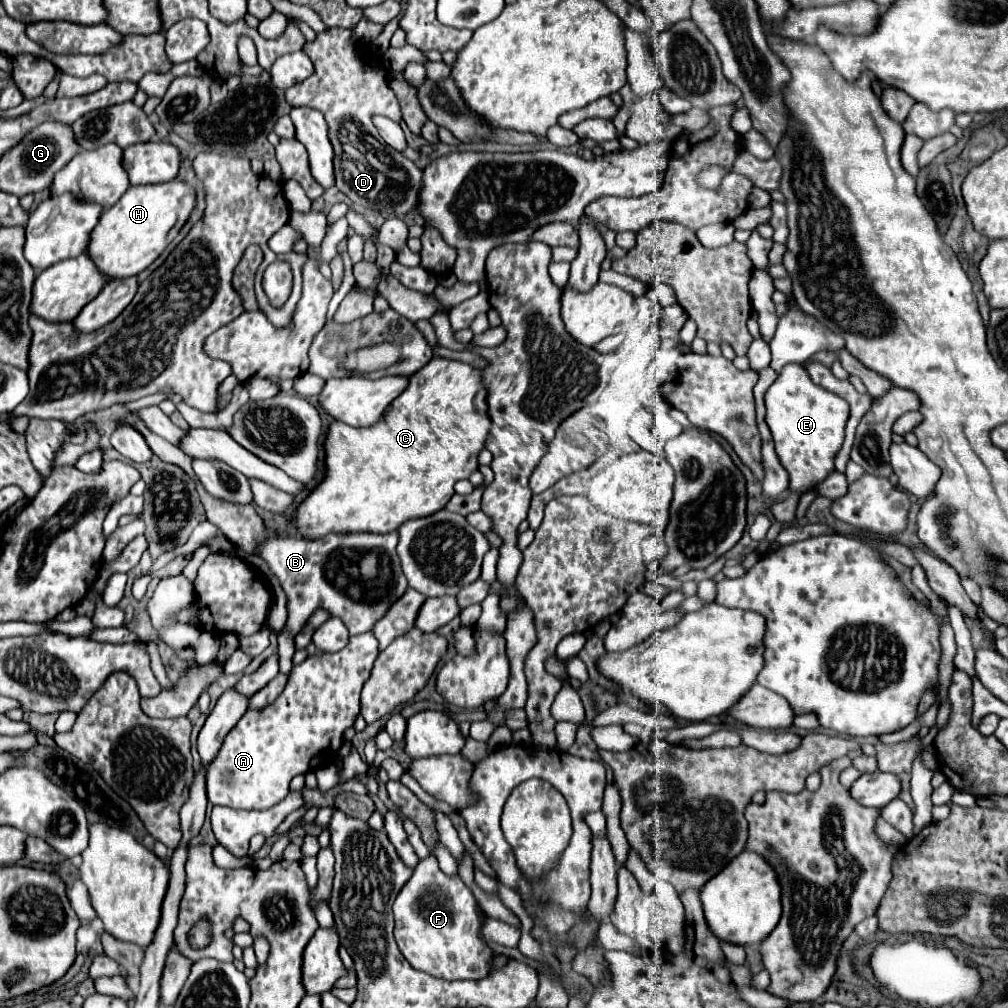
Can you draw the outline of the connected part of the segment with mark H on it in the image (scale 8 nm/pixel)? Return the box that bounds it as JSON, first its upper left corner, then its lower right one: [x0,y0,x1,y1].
[89,178,195,278]

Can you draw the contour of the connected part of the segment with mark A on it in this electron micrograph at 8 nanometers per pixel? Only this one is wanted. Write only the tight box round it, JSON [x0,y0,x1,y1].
[207,632,379,810]

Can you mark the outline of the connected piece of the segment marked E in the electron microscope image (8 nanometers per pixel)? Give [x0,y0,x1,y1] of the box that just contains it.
[765,364,849,522]

